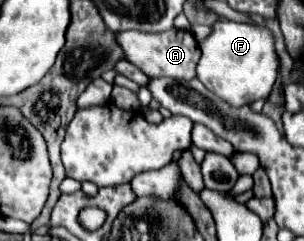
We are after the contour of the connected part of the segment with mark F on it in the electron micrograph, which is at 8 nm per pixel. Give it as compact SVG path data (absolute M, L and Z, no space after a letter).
M220 19L212 25L212 35L200 43L200 51L202 57L196 67L198 79L228 105L242 107L264 99L276 81L278 55L274 49L274 37L266 27Z

